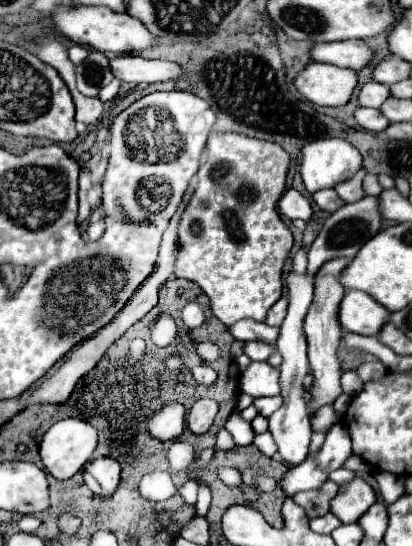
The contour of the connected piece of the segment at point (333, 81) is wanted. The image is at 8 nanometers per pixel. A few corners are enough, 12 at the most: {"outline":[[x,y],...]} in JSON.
{"outline":[[312,62],[294,80],[318,106],[344,106],[358,74]]}

